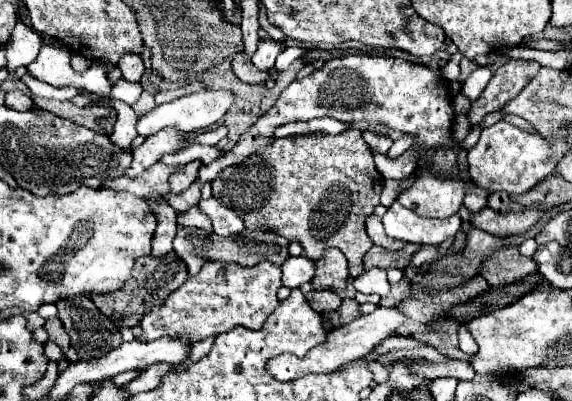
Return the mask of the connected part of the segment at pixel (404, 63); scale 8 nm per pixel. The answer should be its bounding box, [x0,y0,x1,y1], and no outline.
[165,54,471,218]

